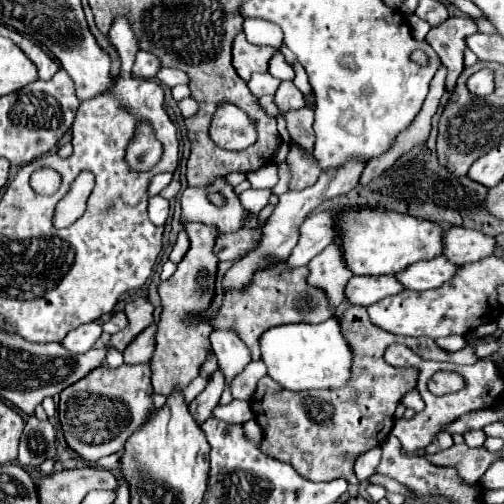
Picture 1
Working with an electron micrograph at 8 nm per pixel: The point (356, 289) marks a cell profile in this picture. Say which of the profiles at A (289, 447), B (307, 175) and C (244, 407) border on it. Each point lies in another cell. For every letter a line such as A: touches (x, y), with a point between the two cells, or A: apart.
A: touches (360, 305)
B: apart
C: apart

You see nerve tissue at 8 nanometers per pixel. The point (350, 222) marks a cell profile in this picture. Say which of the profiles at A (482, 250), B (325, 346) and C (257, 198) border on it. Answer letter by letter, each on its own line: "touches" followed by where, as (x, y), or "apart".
A: touches (443, 242)
B: apart
C: apart

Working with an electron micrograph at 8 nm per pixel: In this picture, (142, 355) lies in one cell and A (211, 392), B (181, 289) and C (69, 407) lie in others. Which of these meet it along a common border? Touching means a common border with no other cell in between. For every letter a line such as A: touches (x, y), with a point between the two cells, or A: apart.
A: apart
B: touches (155, 343)
C: touches (136, 364)

